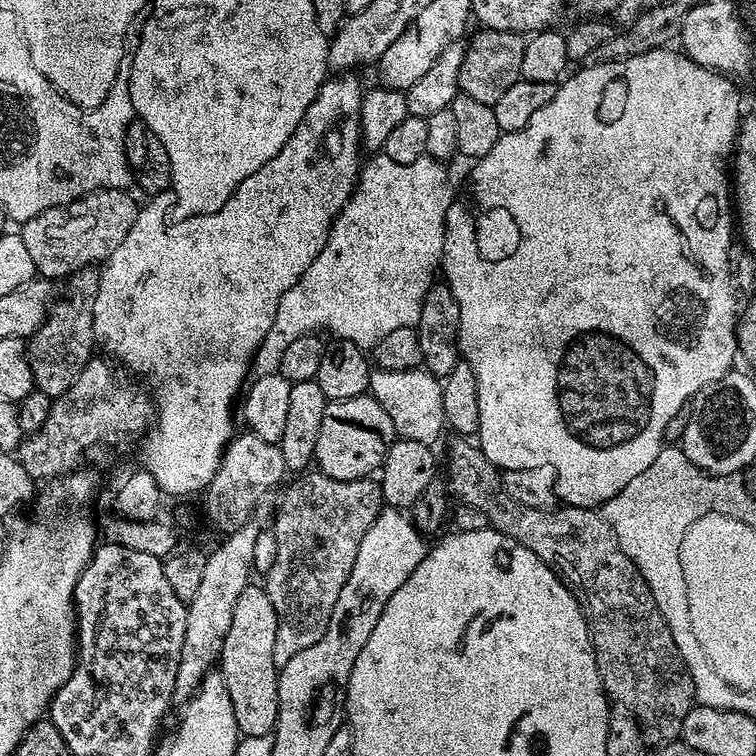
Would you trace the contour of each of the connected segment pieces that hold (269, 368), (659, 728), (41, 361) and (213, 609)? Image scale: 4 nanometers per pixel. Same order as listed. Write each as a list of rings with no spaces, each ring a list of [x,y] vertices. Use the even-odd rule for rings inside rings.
[[[382,154],[373,155],[371,159],[372,161],[369,164],[367,161],[361,167],[360,179],[356,181],[356,188],[352,192],[352,197],[348,199],[346,206],[337,214],[336,221],[332,223],[332,228],[326,238],[326,246],[322,246],[322,254],[318,254],[318,258],[314,258],[314,262],[310,262],[310,270],[306,270],[306,274],[302,274],[302,278],[298,278],[298,282],[294,282],[294,286],[290,286],[290,290],[286,290],[286,294],[282,294],[282,298],[278,302],[278,310],[274,314],[274,326],[270,326],[268,336],[258,346],[255,356],[252,357],[250,372],[253,377],[279,372],[282,354],[286,354],[286,350],[293,342],[298,342],[298,338],[319,333],[321,331],[319,328],[325,328],[326,331],[333,332],[331,335],[337,340],[349,340],[357,344],[359,348],[371,350],[375,348],[378,342],[382,342],[382,338],[386,338],[386,334],[390,334],[394,330],[402,330],[403,328],[416,328],[419,325],[420,315],[422,314],[422,302],[433,284],[437,283],[438,273],[441,271],[444,262],[446,214],[450,210],[454,199],[452,176],[448,173],[449,165],[434,160],[427,154],[422,158],[418,158],[412,164],[393,162],[391,158],[386,158]]]
[[[471,439],[453,441],[448,448],[446,475],[451,495],[457,501],[478,506],[495,532],[514,538],[526,550],[534,550],[570,590],[584,611],[608,699],[613,705],[621,704],[621,709],[635,718],[645,741],[659,746],[677,739],[686,714],[696,704],[694,682],[682,654],[678,654],[678,646],[674,646],[662,610],[658,610],[658,602],[646,586],[646,578],[626,558],[626,550],[618,546],[618,538],[603,515],[590,508],[522,506],[506,494],[501,469],[493,466]]]
[[[89,266],[67,277],[64,293],[48,309],[48,316],[40,328],[27,341],[28,357],[32,367],[35,391],[45,392],[53,398],[62,395],[70,382],[93,359],[96,335],[94,334],[94,298],[98,298],[100,268]]]
[[[268,502],[260,503],[254,513],[255,518],[227,533],[221,539],[224,541],[213,552],[207,553],[208,561],[206,570],[202,570],[202,582],[198,585],[194,598],[187,601],[186,638],[182,642],[182,658],[178,662],[178,678],[174,680],[172,695],[177,705],[187,704],[200,691],[200,683],[208,677],[208,673],[217,667],[226,634],[230,634],[234,605],[254,576],[254,542],[258,542],[258,534],[262,531],[262,524],[258,520],[264,520],[268,515],[269,519],[273,512],[273,505],[271,508]]]

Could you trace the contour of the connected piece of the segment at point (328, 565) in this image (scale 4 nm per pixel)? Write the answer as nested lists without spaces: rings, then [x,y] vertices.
[[[308,470],[293,480],[296,481],[285,494],[280,508],[278,504],[274,516],[278,555],[274,558],[274,566],[270,566],[262,580],[270,602],[274,602],[274,614],[278,614],[278,634],[274,638],[274,662],[277,666],[290,662],[290,658],[302,654],[302,650],[310,650],[310,646],[326,634],[334,602],[338,602],[338,594],[342,594],[342,586],[346,586],[346,578],[350,578],[350,570],[354,570],[354,558],[358,558],[362,534],[370,530],[374,518],[386,504],[384,492],[372,478],[339,480],[319,470]]]

